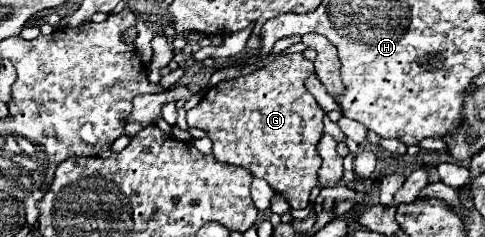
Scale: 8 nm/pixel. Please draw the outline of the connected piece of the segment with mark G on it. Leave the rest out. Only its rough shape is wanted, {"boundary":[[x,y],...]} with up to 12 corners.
{"boundary":[[301,53],[187,111],[217,161],[307,207],[325,113]]}

